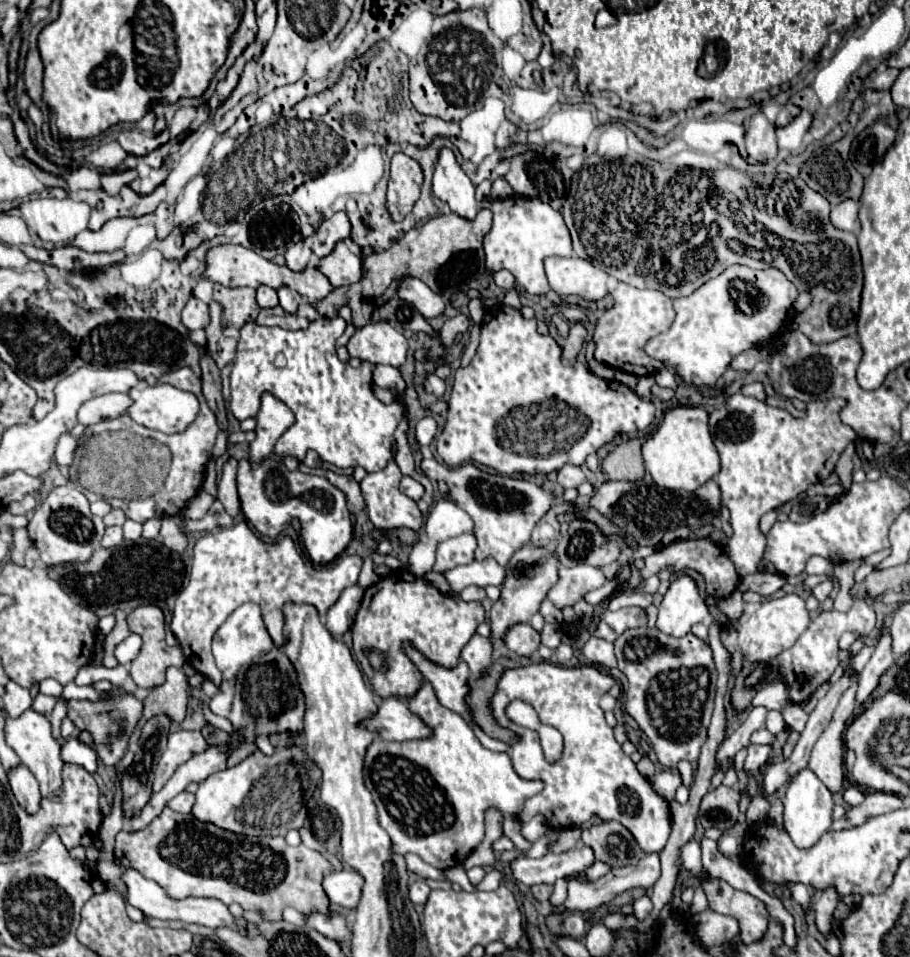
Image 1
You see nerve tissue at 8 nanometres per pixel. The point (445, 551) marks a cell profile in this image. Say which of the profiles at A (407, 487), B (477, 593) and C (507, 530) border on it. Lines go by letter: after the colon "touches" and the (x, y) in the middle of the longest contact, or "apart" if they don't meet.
A: apart
B: apart
C: touches (476, 543)

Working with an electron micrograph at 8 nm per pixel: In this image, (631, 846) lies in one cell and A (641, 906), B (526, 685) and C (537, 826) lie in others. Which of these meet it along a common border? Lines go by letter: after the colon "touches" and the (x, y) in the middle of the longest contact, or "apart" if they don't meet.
A: apart
B: touches (628, 830)
C: apart

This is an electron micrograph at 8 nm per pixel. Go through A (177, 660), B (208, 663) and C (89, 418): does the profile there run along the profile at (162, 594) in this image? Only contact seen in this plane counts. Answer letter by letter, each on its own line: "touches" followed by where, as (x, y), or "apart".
A: touches (150, 604)
B: touches (180, 591)
C: apart

